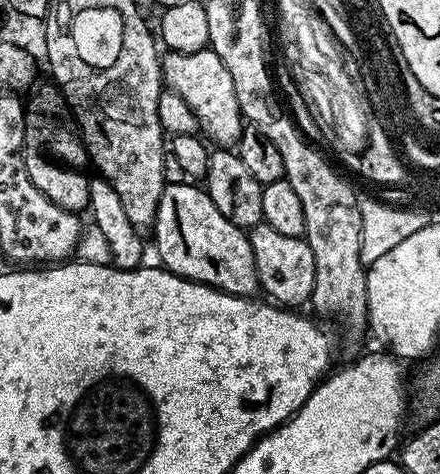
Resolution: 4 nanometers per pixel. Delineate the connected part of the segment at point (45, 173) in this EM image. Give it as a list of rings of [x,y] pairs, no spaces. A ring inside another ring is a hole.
[[[53,84],[47,86],[39,85],[37,89],[29,95],[26,107],[26,135],[24,136],[24,164],[28,168],[28,180],[48,196],[52,204],[56,204],[65,210],[82,212],[90,205],[90,180],[91,175],[86,174],[88,170],[88,155],[86,148],[82,144],[82,139],[76,129],[76,123],[72,117],[72,111],[66,104],[66,99],[62,97],[62,91]]]

